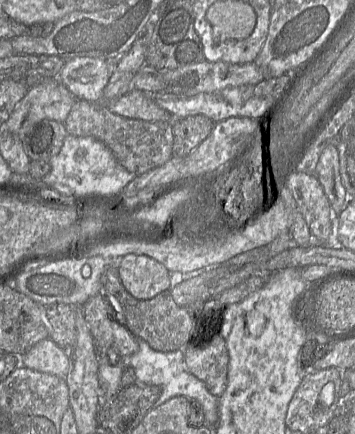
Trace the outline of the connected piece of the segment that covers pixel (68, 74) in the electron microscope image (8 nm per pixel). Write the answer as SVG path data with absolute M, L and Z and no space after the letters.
M75 57L65 60L57 80L76 99L100 104L103 91L111 77L111 64L104 59Z

